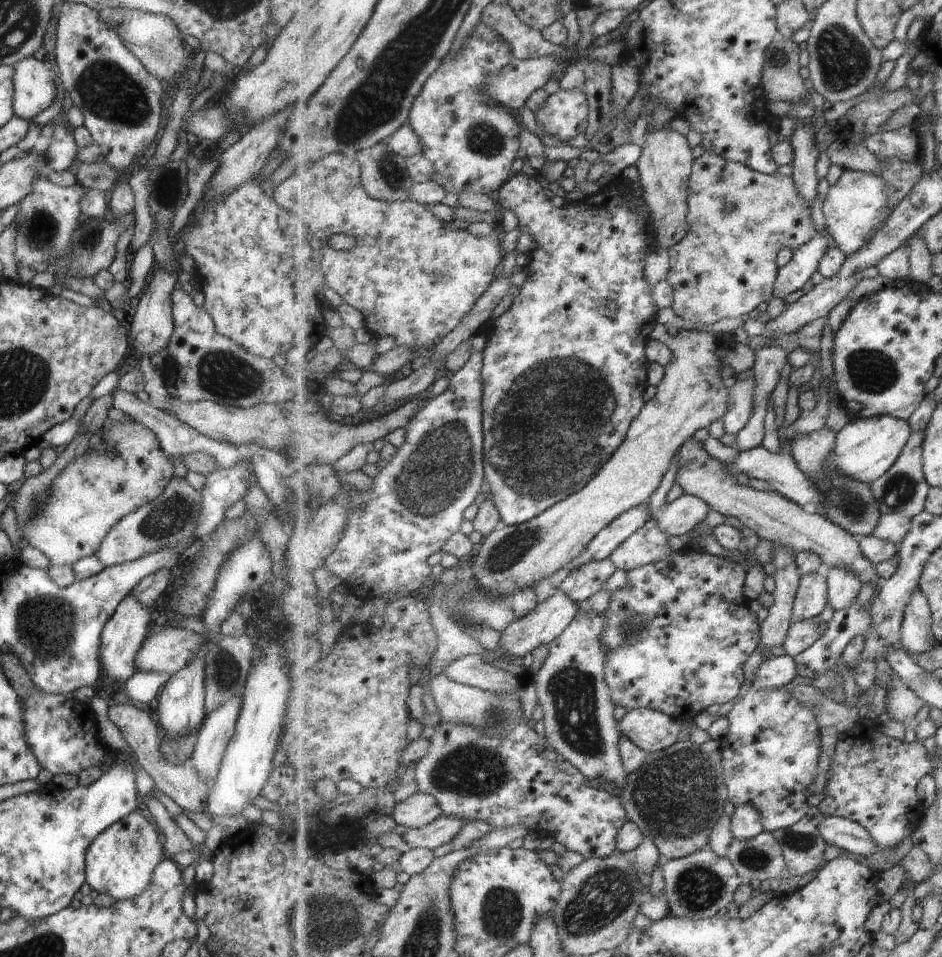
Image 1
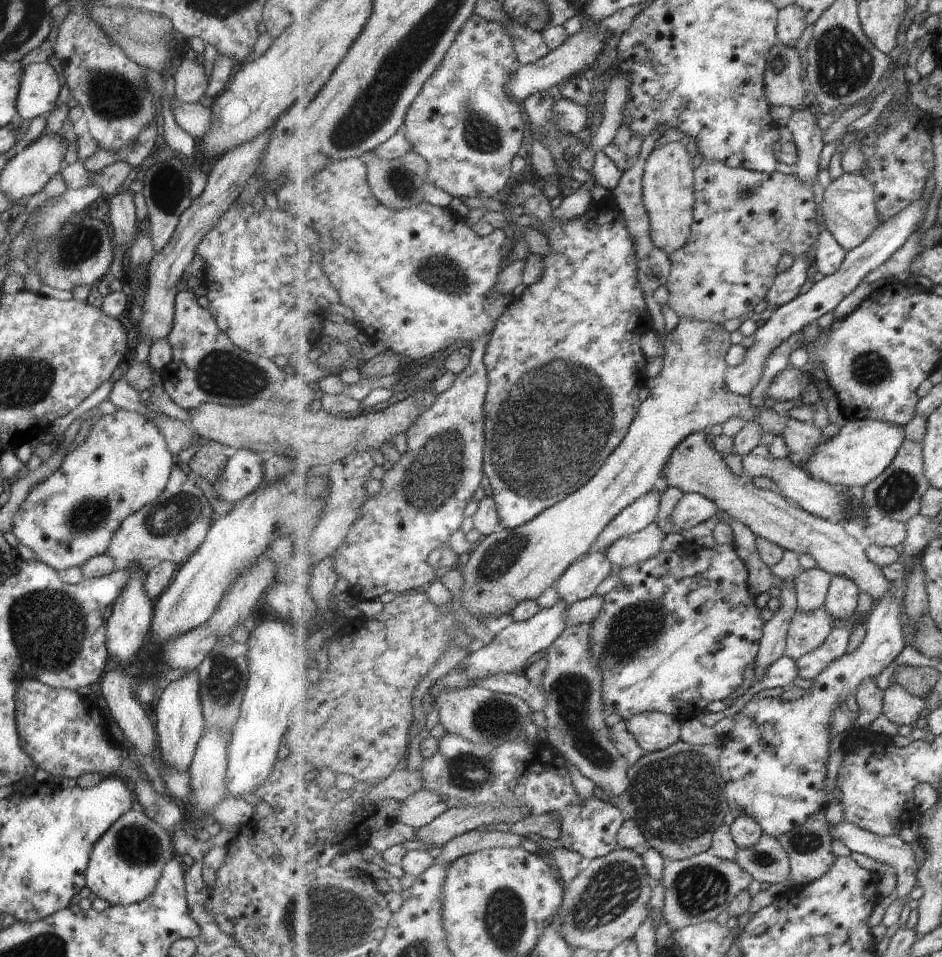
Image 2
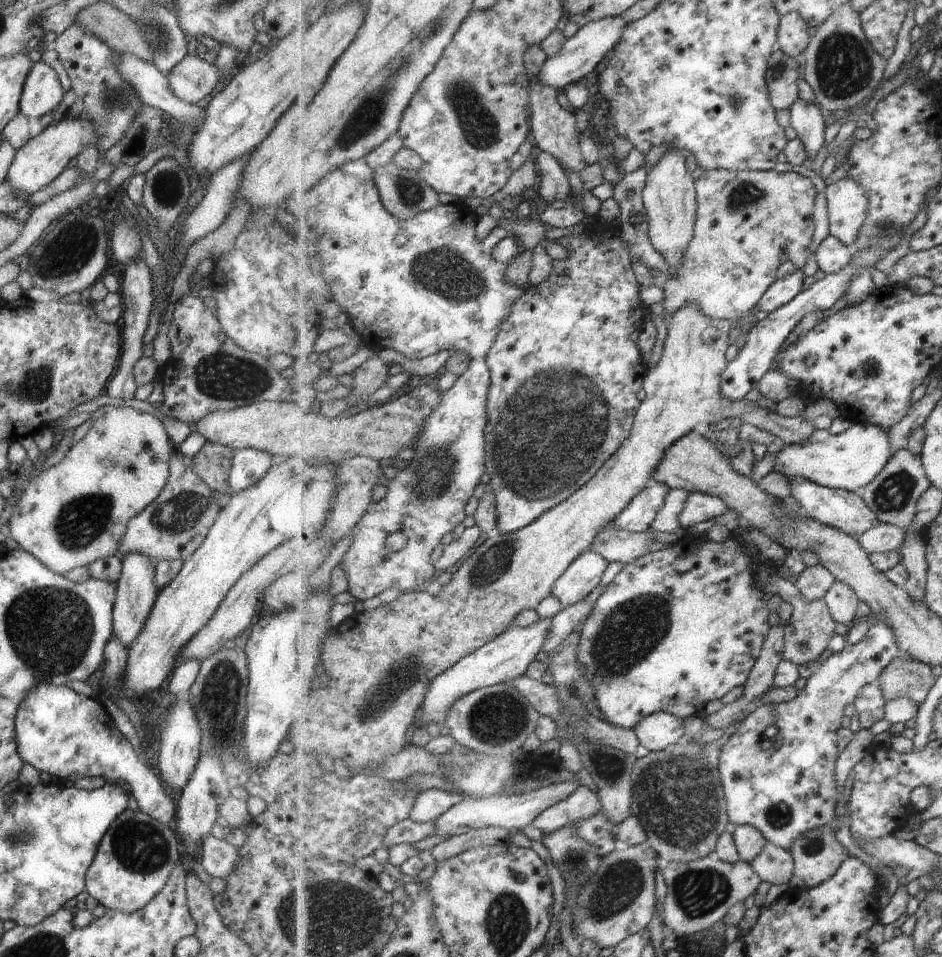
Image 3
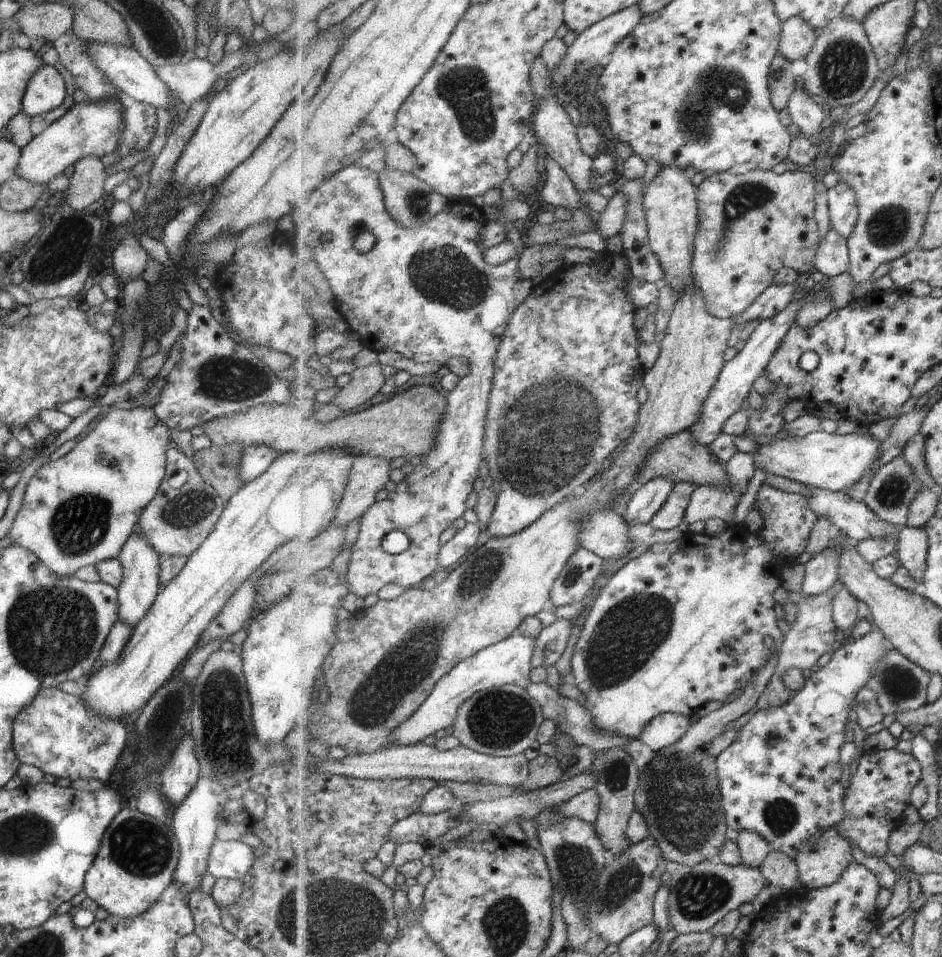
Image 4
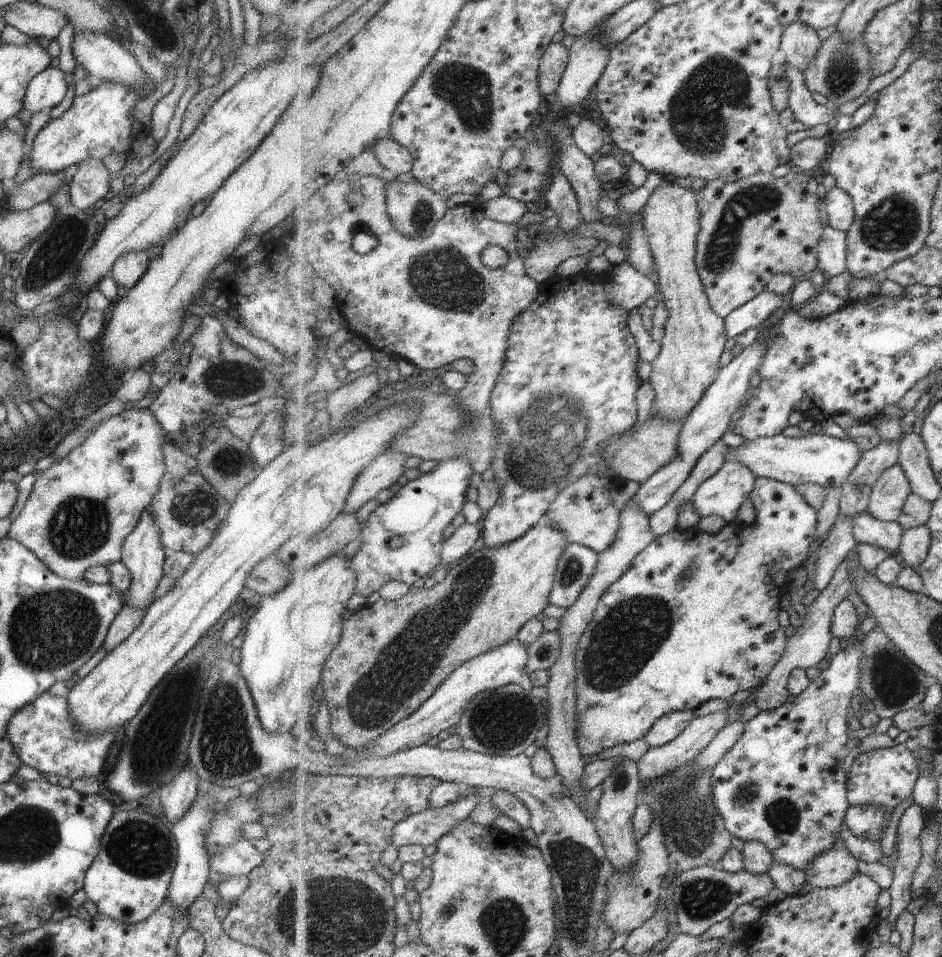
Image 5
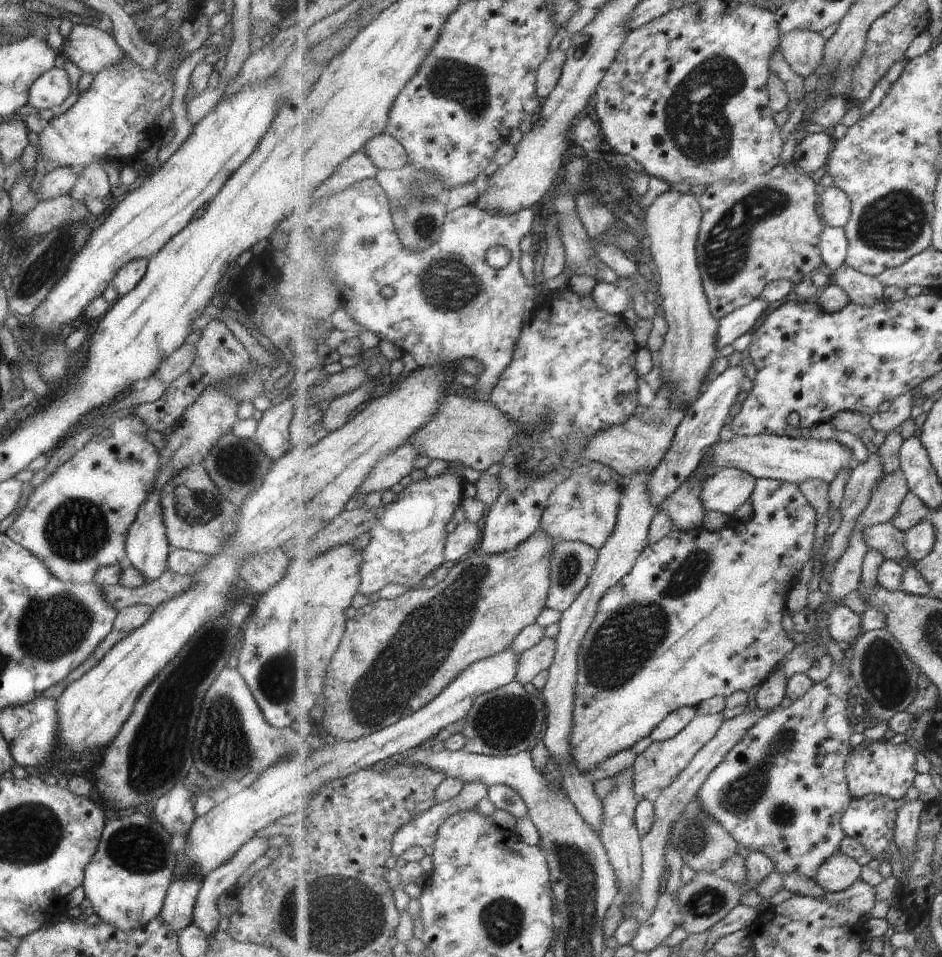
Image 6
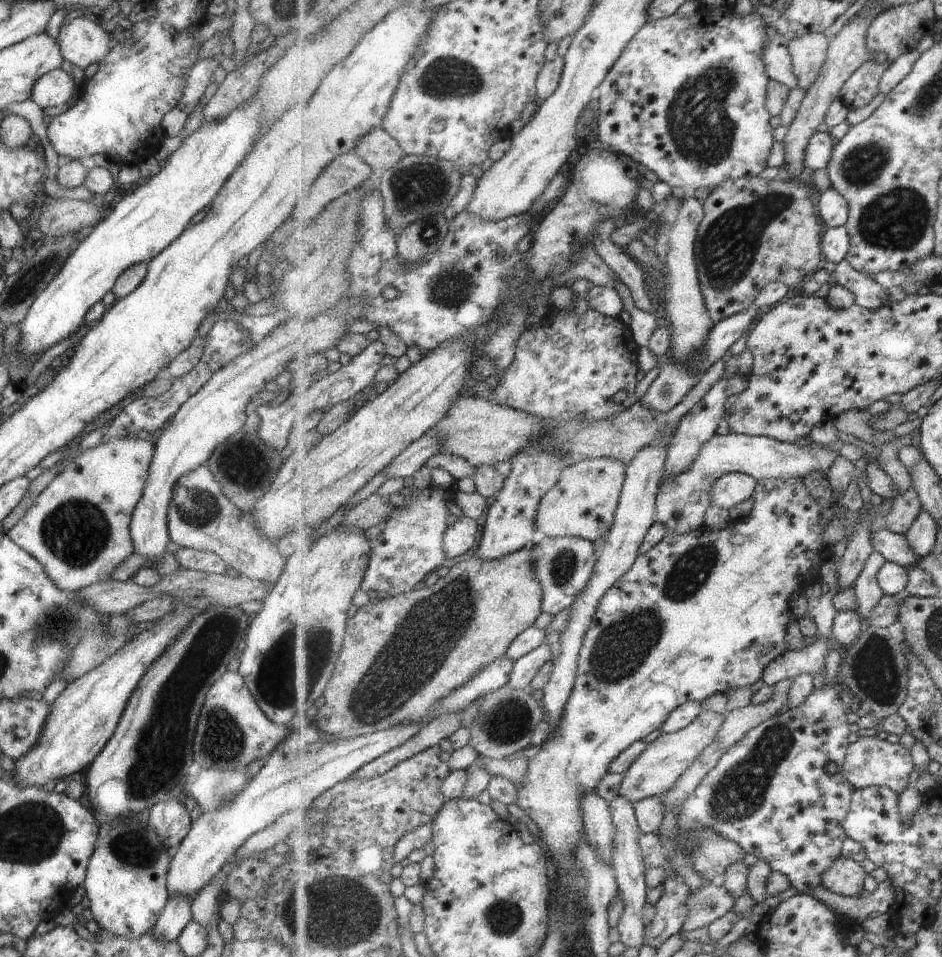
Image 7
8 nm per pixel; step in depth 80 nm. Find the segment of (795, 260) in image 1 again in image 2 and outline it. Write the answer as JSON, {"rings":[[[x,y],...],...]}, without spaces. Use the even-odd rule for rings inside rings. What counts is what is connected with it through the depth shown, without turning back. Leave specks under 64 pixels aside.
{"rings":[[[805,256],[799,257],[788,271],[779,274],[765,300],[768,308],[779,308],[797,298],[801,294],[801,288],[805,286],[807,270],[809,262]]]}

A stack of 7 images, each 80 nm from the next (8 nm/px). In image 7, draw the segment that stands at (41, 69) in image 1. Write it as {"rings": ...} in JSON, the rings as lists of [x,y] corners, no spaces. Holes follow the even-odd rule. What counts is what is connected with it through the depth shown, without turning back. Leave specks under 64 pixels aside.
{"rings":[[[53,69],[42,74],[33,83],[30,100],[40,108],[59,106],[68,100],[73,92],[73,79],[62,69]]]}

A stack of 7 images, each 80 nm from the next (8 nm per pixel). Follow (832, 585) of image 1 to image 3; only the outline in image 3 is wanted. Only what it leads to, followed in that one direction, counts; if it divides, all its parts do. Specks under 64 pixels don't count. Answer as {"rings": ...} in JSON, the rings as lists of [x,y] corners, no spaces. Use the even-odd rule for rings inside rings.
{"rings":[[[837,581],[824,596],[824,599],[836,622],[849,628],[857,619],[857,609],[861,600],[857,593],[850,586],[847,586],[847,583]]]}

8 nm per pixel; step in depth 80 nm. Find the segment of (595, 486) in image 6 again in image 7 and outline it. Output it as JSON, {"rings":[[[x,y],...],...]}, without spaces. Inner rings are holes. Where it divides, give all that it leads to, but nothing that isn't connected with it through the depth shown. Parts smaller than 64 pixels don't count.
{"rings":[[[613,457],[585,459],[563,469],[559,482],[543,495],[536,512],[536,530],[551,538],[579,537],[596,540],[607,536],[620,503],[628,466]]]}

